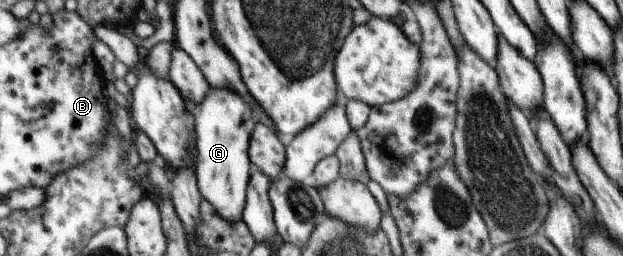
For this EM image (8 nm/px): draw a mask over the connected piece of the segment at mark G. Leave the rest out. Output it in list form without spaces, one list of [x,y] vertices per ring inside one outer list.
[[[209,88],[193,117],[196,133],[195,179],[200,196],[206,199],[228,224],[242,219],[247,177],[250,177],[247,143],[253,129],[250,107],[235,93]]]

